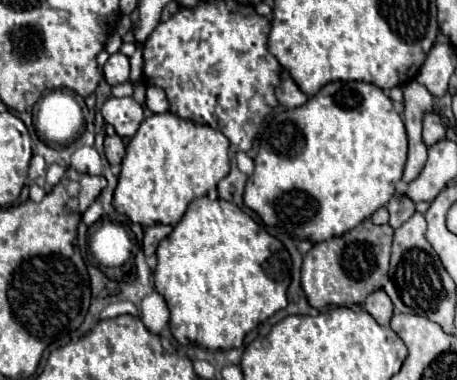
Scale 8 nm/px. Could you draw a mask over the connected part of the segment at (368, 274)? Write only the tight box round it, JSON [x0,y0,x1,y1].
[302,220,394,310]

